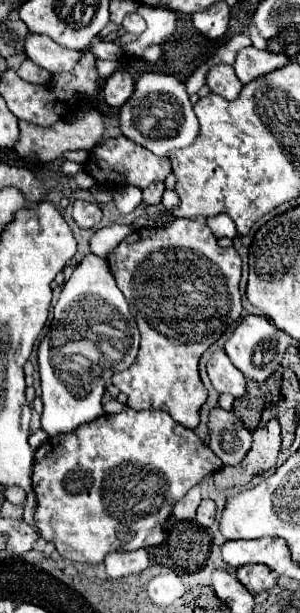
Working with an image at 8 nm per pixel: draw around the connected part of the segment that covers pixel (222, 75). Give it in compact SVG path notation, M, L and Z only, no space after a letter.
M215 65L209 73L207 73L207 85L211 87L213 93L221 95L227 101L237 99L239 91L243 89L243 85L239 83L239 77L235 75L231 65Z

